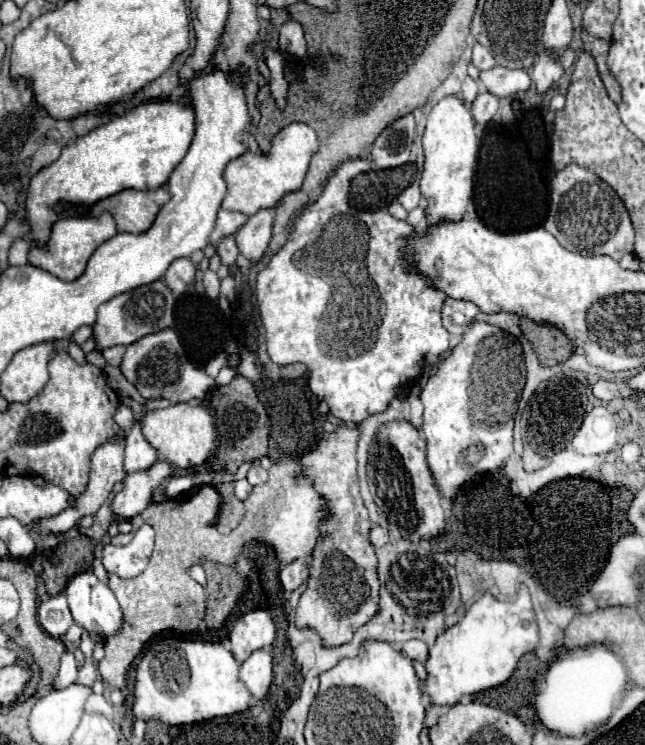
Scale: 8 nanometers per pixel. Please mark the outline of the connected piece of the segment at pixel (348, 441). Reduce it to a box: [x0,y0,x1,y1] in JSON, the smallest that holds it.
[296,426,380,646]

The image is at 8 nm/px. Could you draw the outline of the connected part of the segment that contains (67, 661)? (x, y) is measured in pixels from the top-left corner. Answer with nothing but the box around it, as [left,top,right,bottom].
[50,652,78,690]

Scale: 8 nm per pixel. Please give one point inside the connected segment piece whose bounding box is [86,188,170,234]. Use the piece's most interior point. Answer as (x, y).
(133, 210)

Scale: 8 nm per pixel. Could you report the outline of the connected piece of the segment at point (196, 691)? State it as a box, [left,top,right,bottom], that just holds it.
[134,636,252,726]

